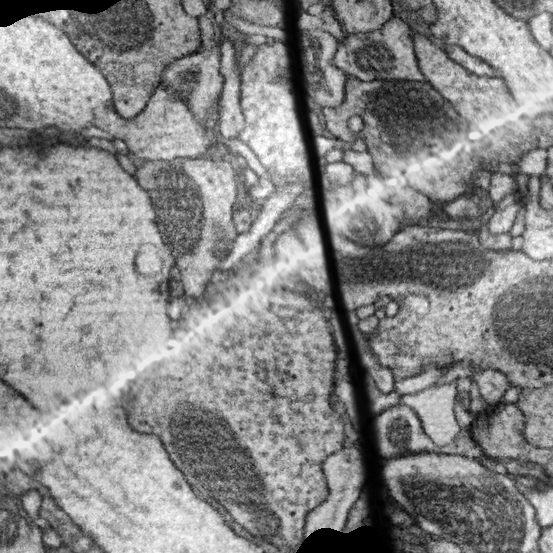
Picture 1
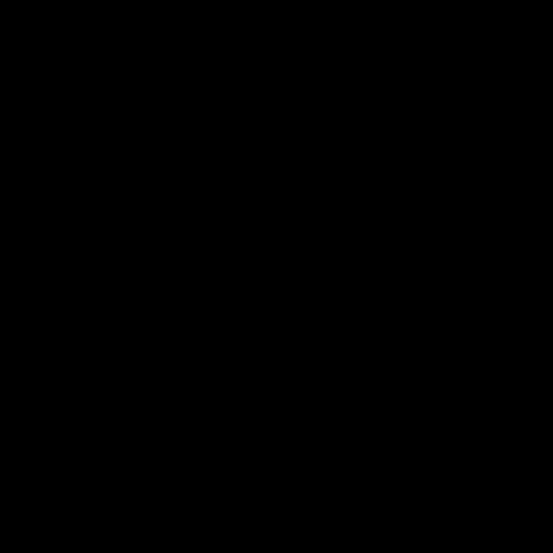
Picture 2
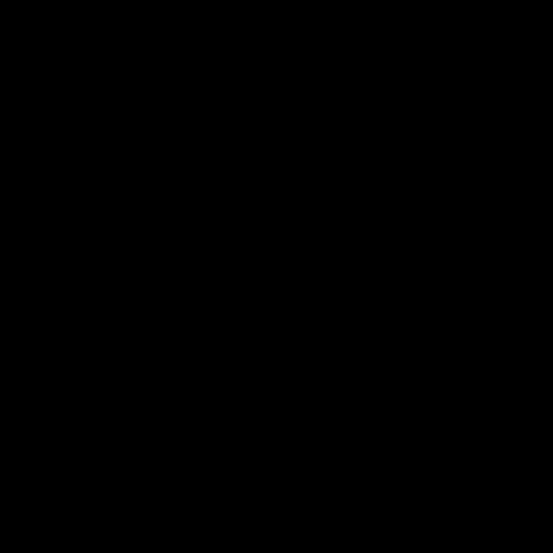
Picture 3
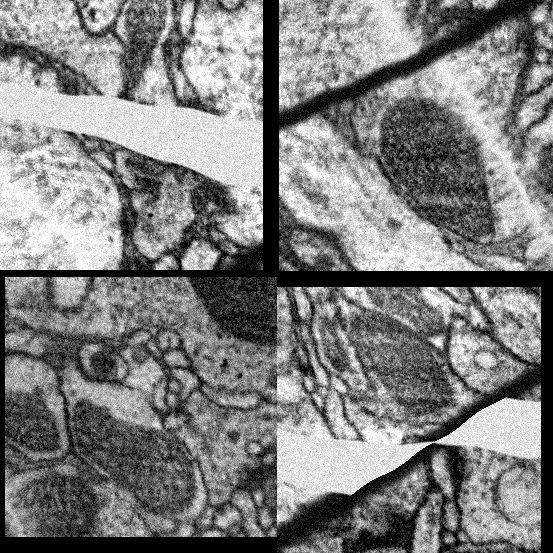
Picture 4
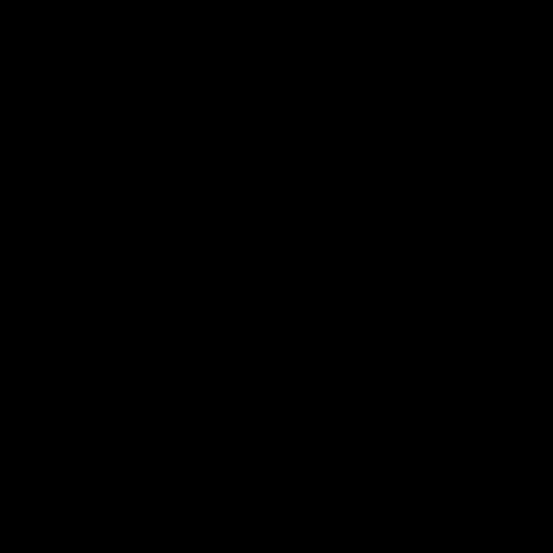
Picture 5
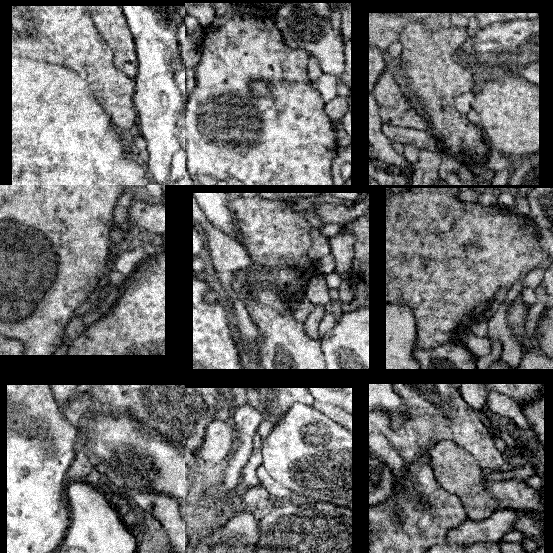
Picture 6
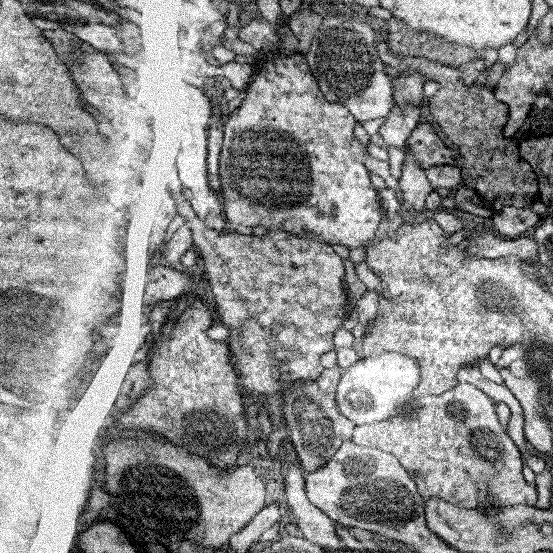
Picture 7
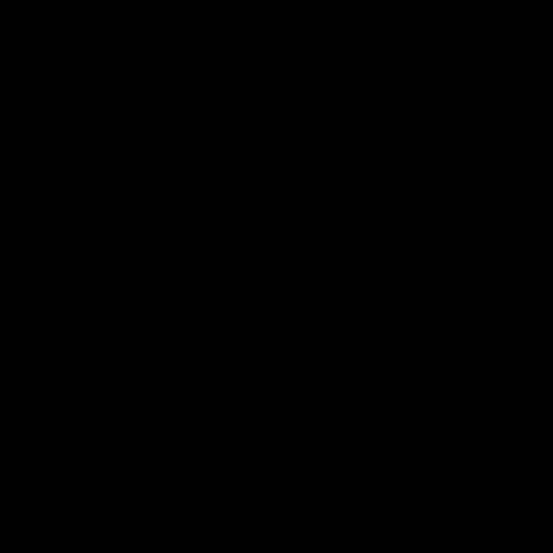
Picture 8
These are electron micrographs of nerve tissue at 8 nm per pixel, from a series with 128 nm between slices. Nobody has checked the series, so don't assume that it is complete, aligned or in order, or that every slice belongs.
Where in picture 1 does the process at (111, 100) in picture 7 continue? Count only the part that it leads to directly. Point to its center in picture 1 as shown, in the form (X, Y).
(123, 20)

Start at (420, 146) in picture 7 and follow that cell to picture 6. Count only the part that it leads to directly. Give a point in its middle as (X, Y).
(394, 105)

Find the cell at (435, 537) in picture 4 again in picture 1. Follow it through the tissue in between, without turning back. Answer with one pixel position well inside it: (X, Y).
(502, 223)

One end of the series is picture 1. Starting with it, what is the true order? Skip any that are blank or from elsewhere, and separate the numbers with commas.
1, 4, 6, 7

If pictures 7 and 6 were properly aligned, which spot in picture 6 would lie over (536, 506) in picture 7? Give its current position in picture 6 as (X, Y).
(498, 475)

